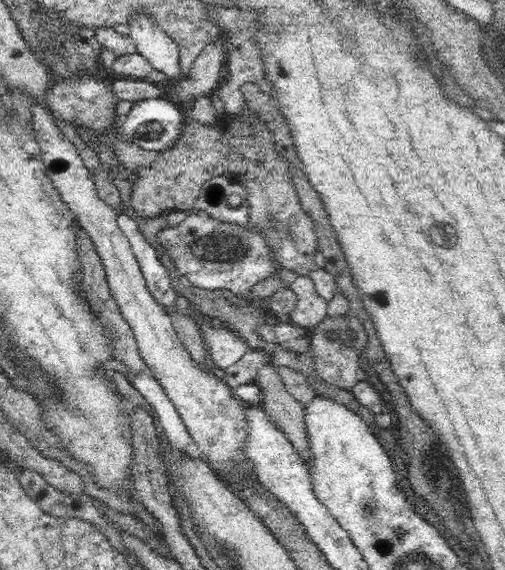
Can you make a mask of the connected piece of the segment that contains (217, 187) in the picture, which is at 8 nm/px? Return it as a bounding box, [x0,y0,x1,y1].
[193,172,249,226]

